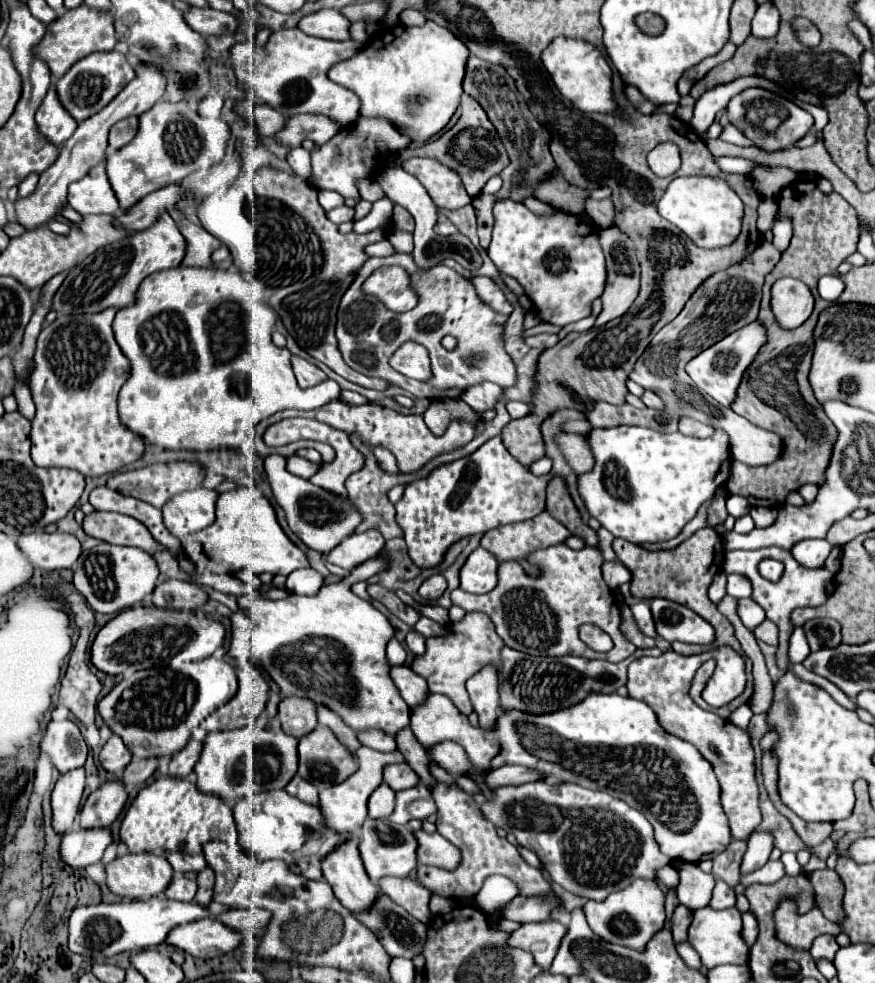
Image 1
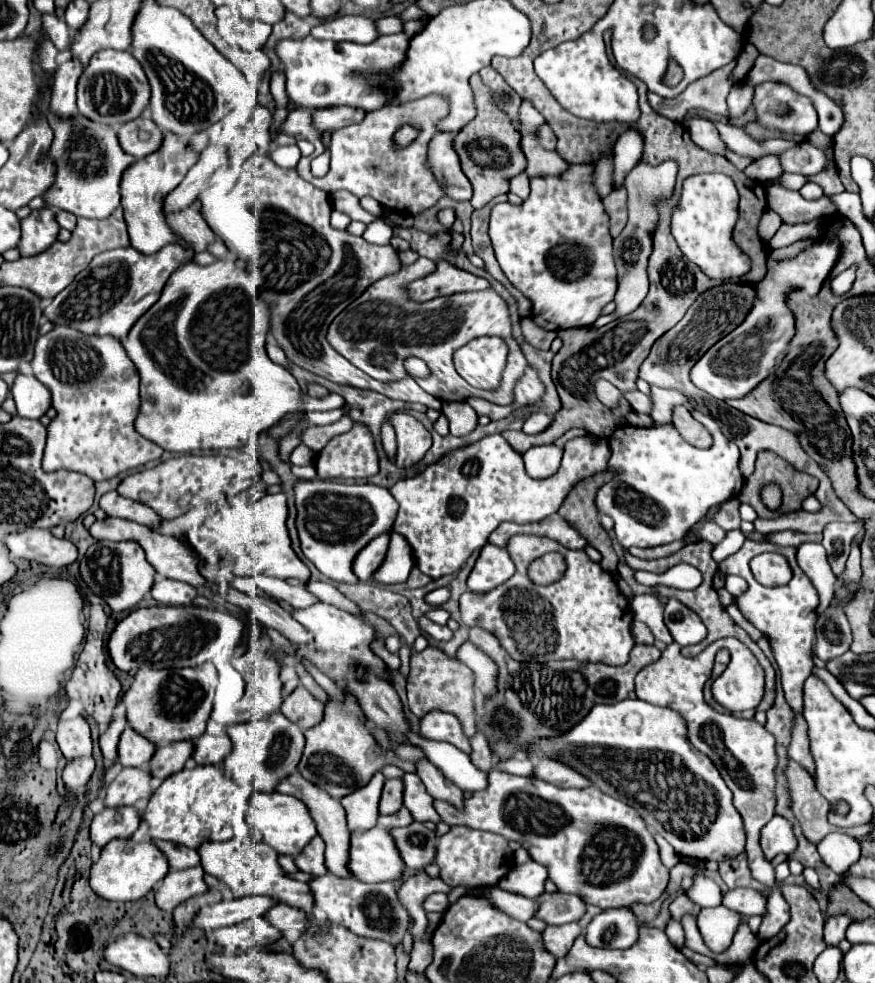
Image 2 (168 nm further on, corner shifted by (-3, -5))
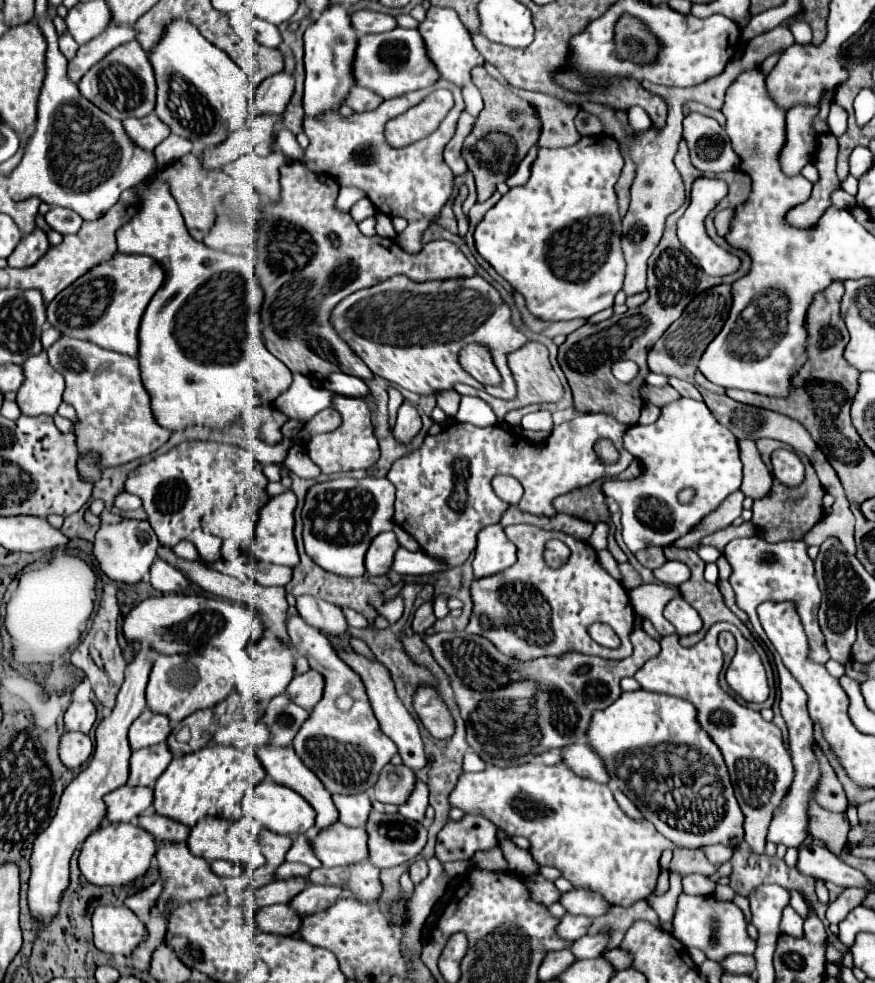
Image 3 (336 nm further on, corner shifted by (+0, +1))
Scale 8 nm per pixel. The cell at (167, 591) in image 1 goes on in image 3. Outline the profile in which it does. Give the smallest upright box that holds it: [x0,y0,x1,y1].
[150,557,188,593]

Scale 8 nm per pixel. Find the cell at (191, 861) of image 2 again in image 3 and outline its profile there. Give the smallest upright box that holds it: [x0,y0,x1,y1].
[138,813,190,841]

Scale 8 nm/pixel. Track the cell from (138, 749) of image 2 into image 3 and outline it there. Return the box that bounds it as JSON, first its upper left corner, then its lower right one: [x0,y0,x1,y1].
[128,709,172,751]

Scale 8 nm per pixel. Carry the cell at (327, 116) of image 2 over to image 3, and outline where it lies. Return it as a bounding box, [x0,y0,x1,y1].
[346,85,384,113]

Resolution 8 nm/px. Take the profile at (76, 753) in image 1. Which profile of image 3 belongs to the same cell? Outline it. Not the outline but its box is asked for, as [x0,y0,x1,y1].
[64,701,96,733]

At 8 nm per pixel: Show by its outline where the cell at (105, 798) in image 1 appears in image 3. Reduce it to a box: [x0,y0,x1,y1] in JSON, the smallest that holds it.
[128,743,174,787]

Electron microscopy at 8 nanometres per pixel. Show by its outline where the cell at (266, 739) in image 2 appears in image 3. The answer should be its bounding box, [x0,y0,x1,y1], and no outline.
[268,693,308,745]

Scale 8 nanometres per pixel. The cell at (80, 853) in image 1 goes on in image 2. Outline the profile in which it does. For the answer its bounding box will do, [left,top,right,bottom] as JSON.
[89,807,141,849]

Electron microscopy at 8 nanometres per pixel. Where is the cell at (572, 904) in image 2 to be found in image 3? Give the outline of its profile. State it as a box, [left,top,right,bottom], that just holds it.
[560,889,612,917]

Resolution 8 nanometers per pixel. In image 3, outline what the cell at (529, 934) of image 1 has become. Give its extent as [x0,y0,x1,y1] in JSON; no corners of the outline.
[558,915,592,941]

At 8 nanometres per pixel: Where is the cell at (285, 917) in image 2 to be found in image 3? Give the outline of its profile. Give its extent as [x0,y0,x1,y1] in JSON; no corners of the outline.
[290,883,340,915]

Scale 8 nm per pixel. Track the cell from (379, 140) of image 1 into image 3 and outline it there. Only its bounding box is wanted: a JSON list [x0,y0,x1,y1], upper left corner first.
[300,79,464,253]

